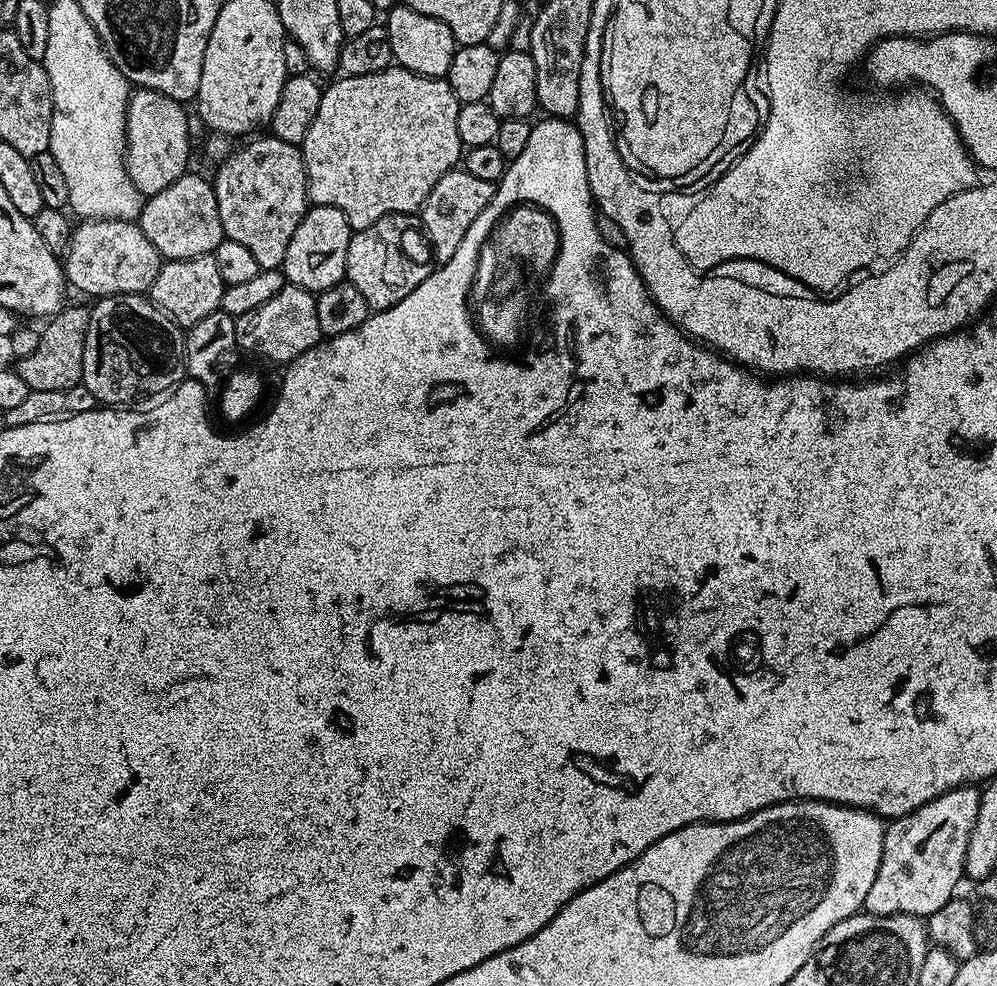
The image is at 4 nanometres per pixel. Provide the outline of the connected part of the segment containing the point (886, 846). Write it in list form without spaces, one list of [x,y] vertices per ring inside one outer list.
[[[961,786],[943,792],[938,798],[926,802],[909,816],[897,816],[885,827],[882,842],[882,862],[878,866],[878,874],[874,878],[874,886],[870,886],[870,894],[866,894],[863,911],[872,916],[889,916],[890,914],[906,914],[927,918],[933,916],[946,902],[957,895],[956,887],[965,879],[964,863],[966,862],[966,846],[970,846],[970,834],[974,830],[974,822],[978,818],[981,789],[976,786]]]

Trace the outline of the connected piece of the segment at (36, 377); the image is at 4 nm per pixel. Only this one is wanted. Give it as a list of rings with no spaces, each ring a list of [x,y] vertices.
[[[65,306],[43,325],[38,347],[26,358],[16,360],[14,367],[18,378],[26,382],[29,390],[66,390],[82,381],[82,354],[86,350],[86,334],[90,326],[90,311],[85,308]]]

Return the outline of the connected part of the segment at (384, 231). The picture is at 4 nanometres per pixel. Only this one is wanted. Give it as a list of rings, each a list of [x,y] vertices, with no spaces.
[[[402,212],[378,218],[365,228],[357,228],[350,238],[350,250],[346,250],[347,283],[358,286],[369,309],[383,310],[402,302],[410,290],[419,286],[430,271],[429,265],[419,264],[404,249],[404,235],[408,232],[409,217]]]

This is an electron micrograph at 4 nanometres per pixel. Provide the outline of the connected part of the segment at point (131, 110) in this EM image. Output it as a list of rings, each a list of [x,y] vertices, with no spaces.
[[[136,88],[129,95],[126,110],[126,146],[124,165],[130,174],[130,182],[144,197],[166,190],[170,182],[178,182],[189,171],[188,131],[189,113],[184,112],[181,101],[149,88]]]

